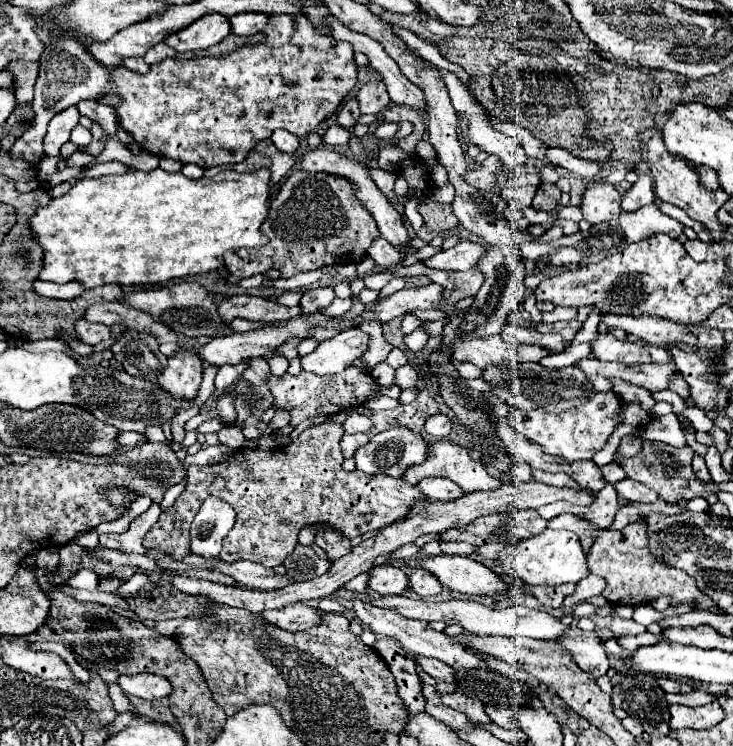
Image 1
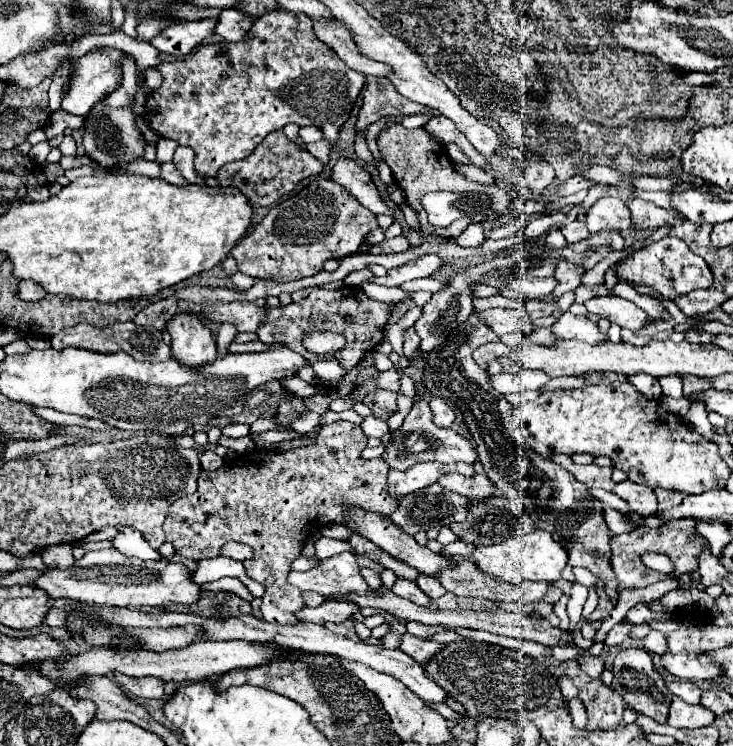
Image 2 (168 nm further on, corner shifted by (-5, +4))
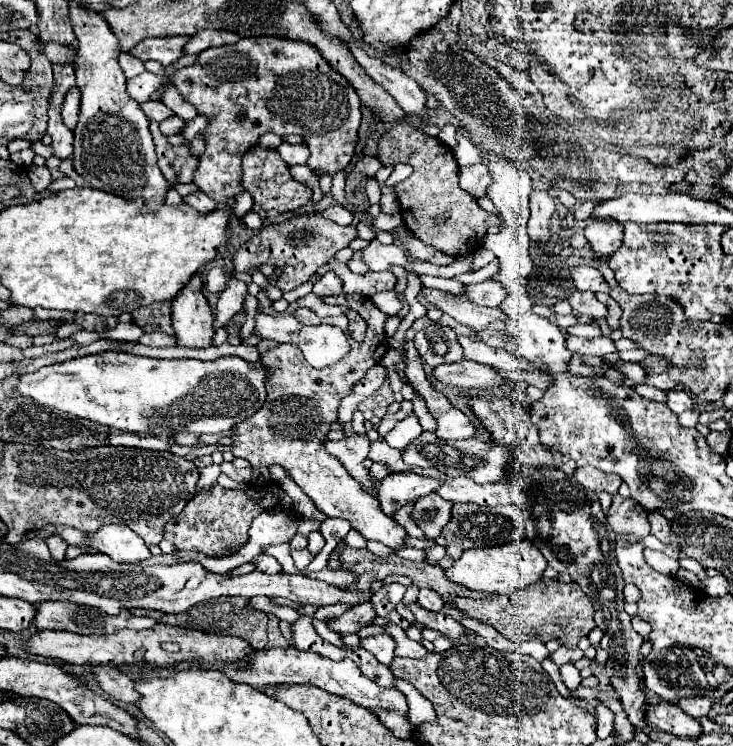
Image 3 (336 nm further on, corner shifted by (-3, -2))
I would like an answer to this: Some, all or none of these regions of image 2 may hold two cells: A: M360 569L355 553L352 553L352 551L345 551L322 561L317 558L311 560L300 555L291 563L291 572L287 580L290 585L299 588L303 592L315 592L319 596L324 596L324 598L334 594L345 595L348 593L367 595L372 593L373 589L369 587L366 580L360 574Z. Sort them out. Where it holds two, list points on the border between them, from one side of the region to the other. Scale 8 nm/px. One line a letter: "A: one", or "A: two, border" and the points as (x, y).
A: two, border (321, 561), (304, 571), (291, 571)

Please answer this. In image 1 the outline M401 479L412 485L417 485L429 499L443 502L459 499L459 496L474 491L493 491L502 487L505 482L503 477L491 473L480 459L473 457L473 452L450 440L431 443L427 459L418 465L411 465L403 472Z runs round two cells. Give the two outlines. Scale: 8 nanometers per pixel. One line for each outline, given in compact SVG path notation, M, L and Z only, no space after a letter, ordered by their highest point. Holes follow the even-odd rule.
M439 440L436 443L431 443L427 459L423 463L418 463L418 465L411 465L403 472L401 479L412 485L417 485L420 479L425 477L451 479L464 491L464 494L473 493L474 491L493 491L498 487L502 487L505 482L503 477L491 473L480 459L473 457L473 452L464 449L461 445L452 443L450 440Z
M425 477L420 479L417 487L426 497L435 501L449 502L464 495L464 491L455 482L444 477Z

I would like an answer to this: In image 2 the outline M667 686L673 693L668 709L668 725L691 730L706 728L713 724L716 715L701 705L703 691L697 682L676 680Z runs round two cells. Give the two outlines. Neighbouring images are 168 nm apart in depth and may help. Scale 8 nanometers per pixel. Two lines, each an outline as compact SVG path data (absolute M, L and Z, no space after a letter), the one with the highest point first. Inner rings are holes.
M676 680L667 684L673 696L679 697L689 705L701 704L702 689L697 682Z
M673 696L672 702L669 703L667 722L675 728L706 728L713 724L715 718L716 715L701 704L689 705L676 696Z

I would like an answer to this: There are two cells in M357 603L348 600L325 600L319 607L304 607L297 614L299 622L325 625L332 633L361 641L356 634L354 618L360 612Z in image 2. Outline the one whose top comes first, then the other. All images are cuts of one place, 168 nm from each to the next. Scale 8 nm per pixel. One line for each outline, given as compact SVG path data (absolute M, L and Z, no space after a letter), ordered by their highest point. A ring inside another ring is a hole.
M325 600L319 607L304 607L297 614L299 622L308 622L318 625L325 625L329 622L343 623L348 619L356 618L360 612L357 603L348 600Z
M348 619L343 623L329 622L325 624L325 626L329 629L329 631L332 631L332 633L340 634L342 636L348 637L348 639L357 640L358 642L361 641L355 631L354 619Z

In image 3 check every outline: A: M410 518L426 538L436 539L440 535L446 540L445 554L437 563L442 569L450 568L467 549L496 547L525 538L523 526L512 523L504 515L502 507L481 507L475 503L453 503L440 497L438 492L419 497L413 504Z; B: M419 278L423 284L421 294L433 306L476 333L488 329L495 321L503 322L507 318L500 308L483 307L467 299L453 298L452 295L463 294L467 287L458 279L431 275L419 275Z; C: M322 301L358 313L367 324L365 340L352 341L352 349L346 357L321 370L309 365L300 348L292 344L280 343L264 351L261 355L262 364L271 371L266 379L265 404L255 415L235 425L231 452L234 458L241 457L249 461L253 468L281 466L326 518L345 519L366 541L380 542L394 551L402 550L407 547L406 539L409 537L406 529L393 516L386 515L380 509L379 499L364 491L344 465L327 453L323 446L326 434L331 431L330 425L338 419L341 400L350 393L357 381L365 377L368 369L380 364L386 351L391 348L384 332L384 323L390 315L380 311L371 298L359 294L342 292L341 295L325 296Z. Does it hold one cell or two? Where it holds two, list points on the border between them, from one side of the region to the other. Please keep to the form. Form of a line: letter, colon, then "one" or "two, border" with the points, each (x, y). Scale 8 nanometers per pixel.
A: two, border (453, 504), (451, 517), (441, 529), (441, 534)
B: two, border (423, 288), (438, 288), (452, 294)
C: one

